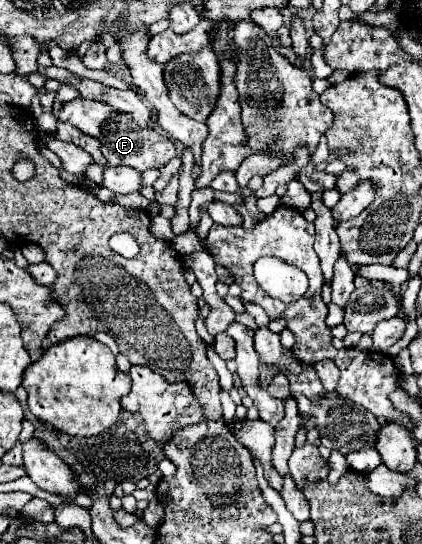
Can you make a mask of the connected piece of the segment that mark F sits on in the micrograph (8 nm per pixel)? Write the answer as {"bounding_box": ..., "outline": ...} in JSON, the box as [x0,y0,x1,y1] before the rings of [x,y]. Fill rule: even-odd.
{"bounding_box":[99,112,175,172],"outline":[[[129,112],[111,114],[111,118],[107,118],[101,124],[99,142],[101,142],[101,152],[107,160],[107,166],[129,166],[129,168],[135,168],[137,172],[145,172],[149,168],[161,168],[171,158],[175,158],[173,140],[159,134],[153,128],[141,128],[139,124],[135,124]]]}

